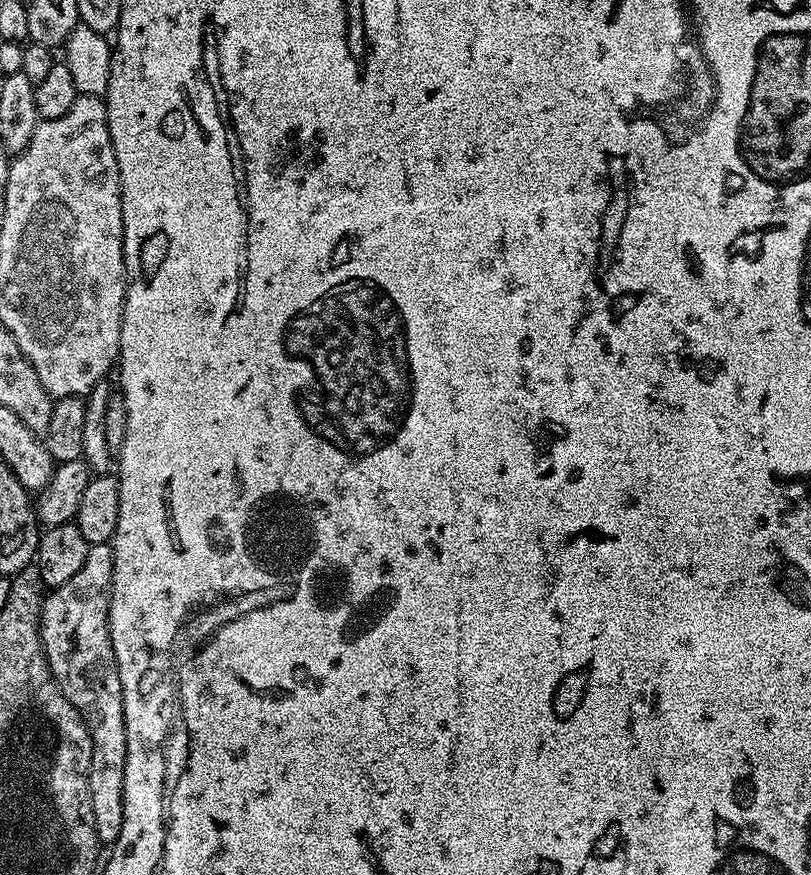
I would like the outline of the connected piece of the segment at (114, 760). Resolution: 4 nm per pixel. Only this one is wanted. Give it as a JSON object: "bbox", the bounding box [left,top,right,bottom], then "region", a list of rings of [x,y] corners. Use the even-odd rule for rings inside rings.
{"bbox":[40,543,126,845],"region":[[[111,543],[93,544],[86,554],[86,564],[74,578],[62,582],[62,586],[51,589],[40,605],[40,641],[48,669],[59,686],[60,692],[80,711],[80,717],[88,725],[92,736],[92,757],[88,763],[88,793],[94,810],[94,826],[101,845],[115,844],[122,834],[124,817],[124,771],[126,770],[126,722],[122,706],[122,678],[118,678],[118,662],[114,658],[114,646],[110,642],[108,625],[108,603],[112,593],[112,571],[114,554]]]}

